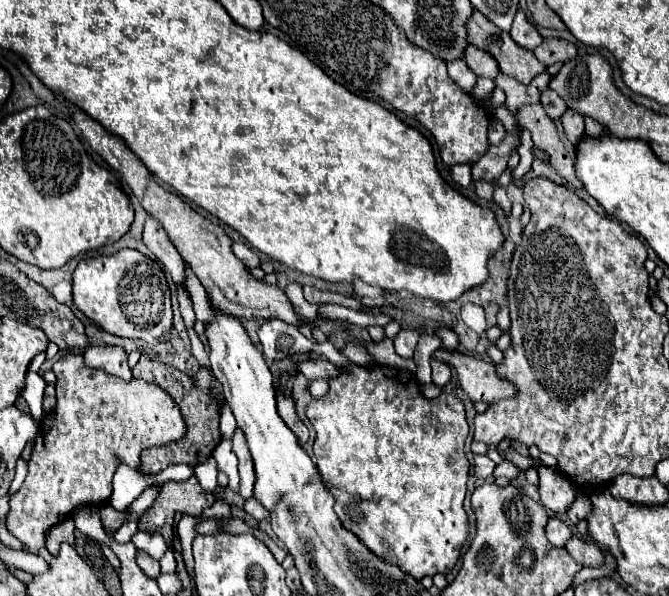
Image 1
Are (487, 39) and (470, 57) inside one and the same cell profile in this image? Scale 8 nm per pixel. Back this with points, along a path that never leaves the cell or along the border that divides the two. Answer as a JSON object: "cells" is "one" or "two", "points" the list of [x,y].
{"cells":"two","points":[[470,45],[475,45],[479,49],[489,51],[497,60],[497,63],[499,63],[499,69],[501,69],[502,74]]}

